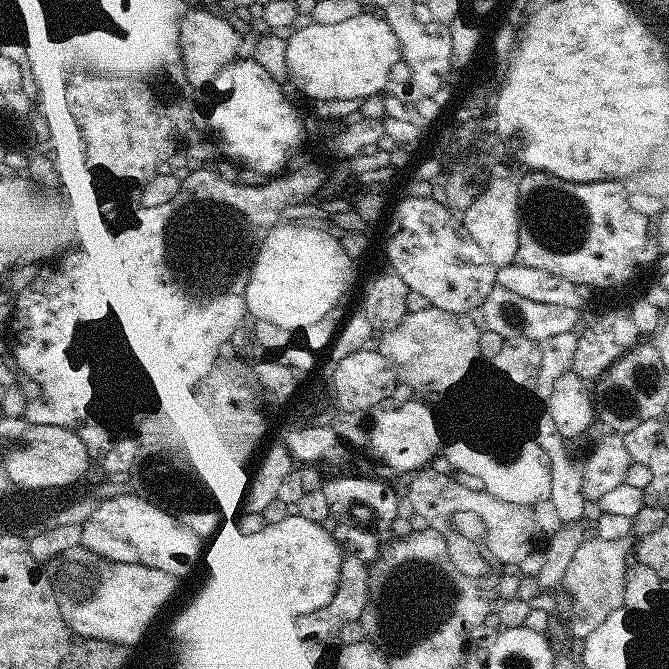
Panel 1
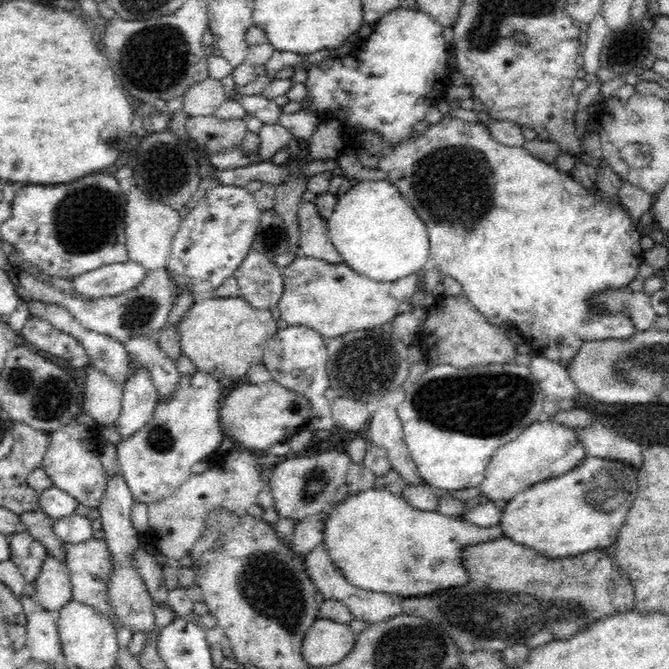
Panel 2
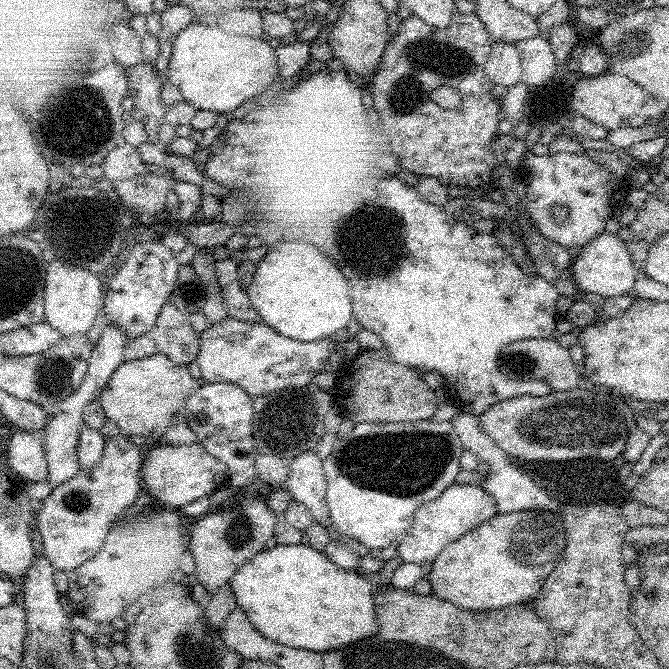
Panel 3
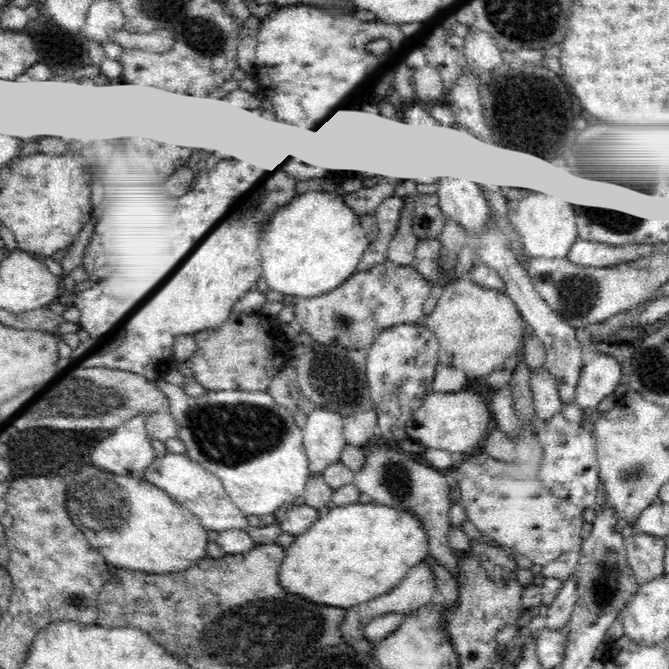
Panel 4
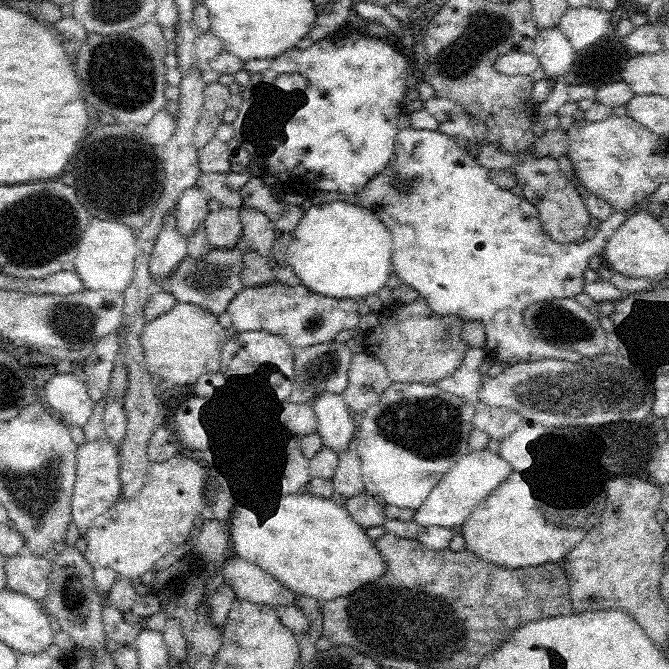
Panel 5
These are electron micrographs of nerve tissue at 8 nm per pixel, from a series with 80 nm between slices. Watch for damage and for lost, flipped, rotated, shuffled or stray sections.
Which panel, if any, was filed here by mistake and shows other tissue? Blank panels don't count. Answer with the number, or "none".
none

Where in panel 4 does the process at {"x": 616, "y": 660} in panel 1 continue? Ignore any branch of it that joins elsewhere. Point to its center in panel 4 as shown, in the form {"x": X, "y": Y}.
{"x": 658, "y": 608}

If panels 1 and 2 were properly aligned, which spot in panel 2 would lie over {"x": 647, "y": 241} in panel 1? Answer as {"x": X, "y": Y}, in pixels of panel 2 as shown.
{"x": 4, "y": 248}

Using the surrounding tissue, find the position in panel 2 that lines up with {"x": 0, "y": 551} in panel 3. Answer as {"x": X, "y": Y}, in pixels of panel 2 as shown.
{"x": 76, "y": 490}

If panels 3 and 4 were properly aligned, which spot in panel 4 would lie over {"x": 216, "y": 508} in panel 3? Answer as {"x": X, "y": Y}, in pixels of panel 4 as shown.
{"x": 417, "y": 464}

